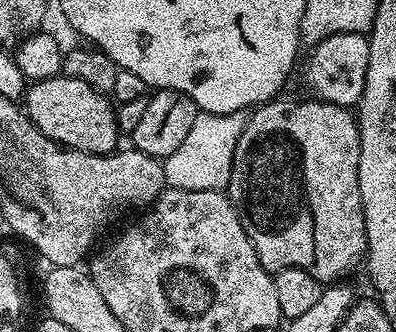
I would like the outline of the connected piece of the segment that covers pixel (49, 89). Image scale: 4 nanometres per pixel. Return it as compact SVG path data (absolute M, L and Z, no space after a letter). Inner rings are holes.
M65 74L35 80L25 89L24 111L49 140L64 148L106 156L119 147L118 117L111 97L105 92Z

